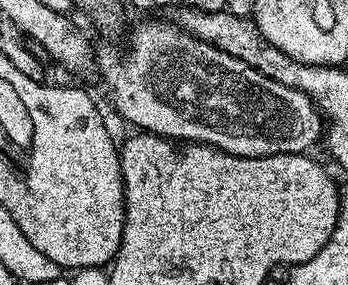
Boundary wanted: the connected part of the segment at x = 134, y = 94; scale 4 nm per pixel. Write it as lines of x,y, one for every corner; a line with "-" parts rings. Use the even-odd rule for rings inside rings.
161,20
134,23
128,40
129,50
122,56
109,52
102,58
101,72
114,110
127,123
134,124
134,129
168,136
174,142
209,144
232,156
305,154
316,140
318,143
322,139
323,117
308,94
275,82
275,78
267,78
267,74
183,31
176,23
164,24

